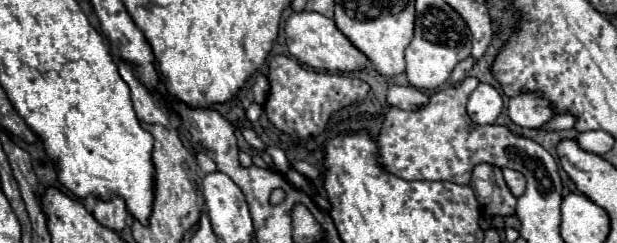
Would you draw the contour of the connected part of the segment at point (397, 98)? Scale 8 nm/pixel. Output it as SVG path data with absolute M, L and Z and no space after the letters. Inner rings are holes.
M391 85L387 91L387 103L391 107L399 107L399 109L419 109L429 103L429 95L425 95L423 91L411 87L411 85L409 87Z

